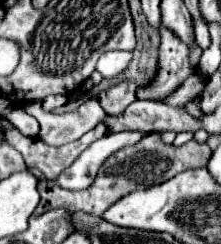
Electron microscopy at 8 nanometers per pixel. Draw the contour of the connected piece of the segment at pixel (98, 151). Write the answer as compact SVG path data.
M108 133L106 137L94 141L60 177L58 177L58 185L64 189L84 189L86 185L90 185L100 169L100 165L106 161L106 157L110 157L114 151L134 145L136 141L140 141L142 137L146 137L148 133Z

